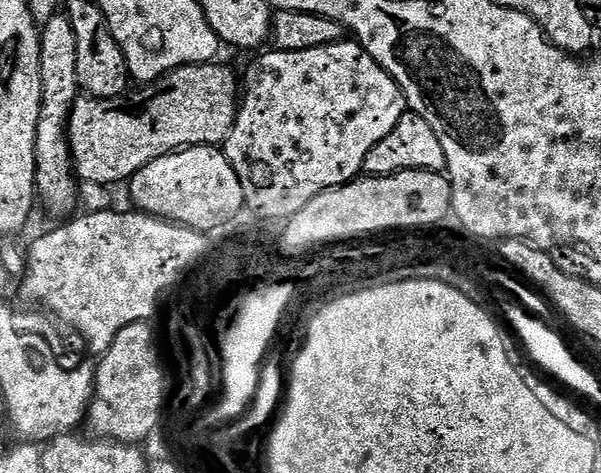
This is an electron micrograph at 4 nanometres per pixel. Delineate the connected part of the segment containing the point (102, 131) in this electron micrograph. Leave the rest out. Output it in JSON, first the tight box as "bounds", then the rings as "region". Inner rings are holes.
{"bounds":[68,62,240,186],"region":[[[209,62],[206,64],[188,64],[185,67],[175,68],[167,75],[160,77],[152,84],[146,84],[138,89],[124,93],[114,99],[94,99],[93,96],[81,94],[77,96],[75,106],[72,107],[71,118],[68,122],[68,138],[71,142],[71,152],[73,158],[73,167],[76,170],[77,177],[82,182],[94,182],[98,185],[114,186],[116,182],[124,180],[129,181],[133,174],[146,166],[150,161],[157,160],[160,157],[168,156],[172,152],[180,151],[183,148],[193,147],[219,147],[230,134],[233,124],[236,121],[237,110],[239,108],[240,80],[235,76],[232,69],[220,65],[220,62]]]}

